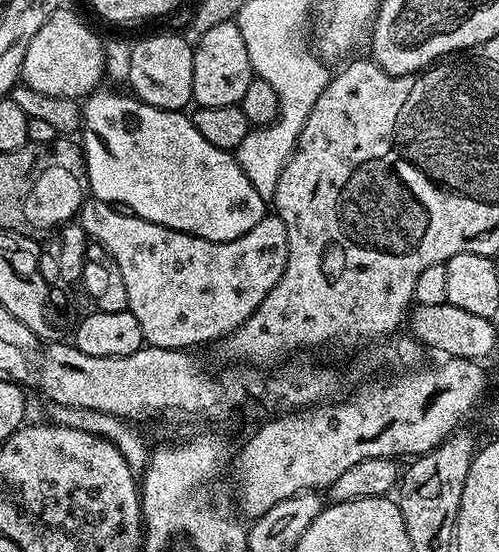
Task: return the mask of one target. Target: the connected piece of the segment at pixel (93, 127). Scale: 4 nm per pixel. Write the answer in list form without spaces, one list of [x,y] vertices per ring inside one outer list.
[[[93,93],[82,106],[82,135],[84,134],[82,149],[86,167],[86,186],[90,191],[91,197],[103,202],[113,203],[117,207],[137,214],[138,217],[150,220],[154,224],[162,224],[171,230],[181,230],[190,236],[198,236],[202,240],[210,240],[211,242],[238,240],[238,236],[246,236],[246,232],[250,232],[250,228],[254,228],[254,224],[258,224],[266,217],[266,210],[264,210],[266,199],[258,196],[257,190],[254,189],[254,184],[250,184],[250,180],[246,180],[246,172],[242,172],[242,168],[236,163],[235,157],[229,151],[222,148],[214,148],[214,144],[210,144],[210,140],[206,140],[198,133],[198,128],[194,128],[191,117],[187,113],[178,110],[154,108],[150,104],[140,101],[135,96],[123,98],[120,94],[100,93]]]

